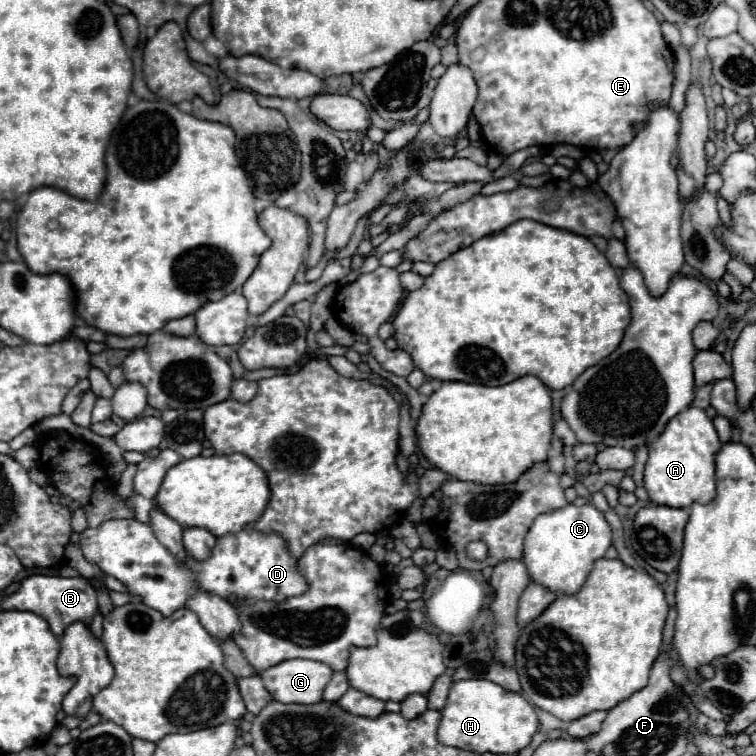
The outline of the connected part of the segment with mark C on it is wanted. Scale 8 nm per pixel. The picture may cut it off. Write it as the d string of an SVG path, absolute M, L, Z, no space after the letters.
M566 505L552 515L538 515L524 541L524 563L530 579L554 593L576 595L594 561L602 559L610 547L610 527L594 505Z

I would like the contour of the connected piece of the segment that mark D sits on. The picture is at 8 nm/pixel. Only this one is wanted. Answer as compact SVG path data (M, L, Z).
M116 519L102 523L98 529L86 529L80 533L80 547L90 563L96 563L106 575L120 579L132 595L140 595L148 607L162 611L162 615L172 615L184 607L184 601L196 589L216 593L224 599L246 597L250 601L284 601L308 589L308 583L298 573L296 559L286 549L286 541L280 535L264 535L250 527L220 537L208 561L200 563L188 557L186 567L176 563L174 555L154 537L150 525L136 519Z

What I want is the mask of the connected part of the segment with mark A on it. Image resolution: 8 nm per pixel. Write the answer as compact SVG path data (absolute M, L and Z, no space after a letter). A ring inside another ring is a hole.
M688 407L678 413L666 431L650 443L650 457L644 471L644 487L650 501L668 507L690 507L692 503L710 503L716 491L716 453L722 443L714 429L712 419L704 409Z

